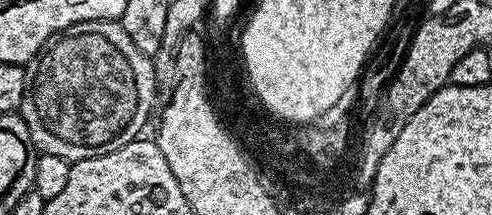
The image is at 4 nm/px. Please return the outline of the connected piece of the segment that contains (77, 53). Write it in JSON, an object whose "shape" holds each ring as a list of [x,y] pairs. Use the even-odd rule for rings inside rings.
{"shape":[[[118,20],[82,21],[76,25],[70,25],[67,29],[62,29],[59,33],[54,33],[39,48],[37,55],[31,61],[28,61],[25,66],[21,116],[24,123],[29,127],[29,135],[36,150],[39,153],[57,155],[61,159],[74,163],[81,159],[96,157],[97,155],[109,155],[109,151],[117,151],[121,147],[128,145],[130,141],[136,140],[142,134],[139,132],[147,125],[147,116],[150,113],[152,116],[153,110],[157,105],[157,100],[155,101],[155,65],[151,61],[154,60],[148,54],[139,50],[137,43],[133,43],[133,39],[129,39],[129,31],[125,31],[125,27]]]}

